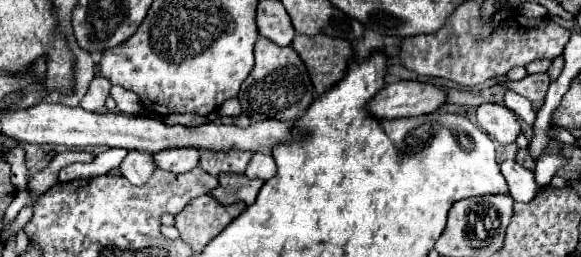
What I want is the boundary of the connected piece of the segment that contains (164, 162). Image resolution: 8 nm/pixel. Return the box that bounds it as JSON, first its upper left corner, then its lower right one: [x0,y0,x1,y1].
[154,147,200,173]

